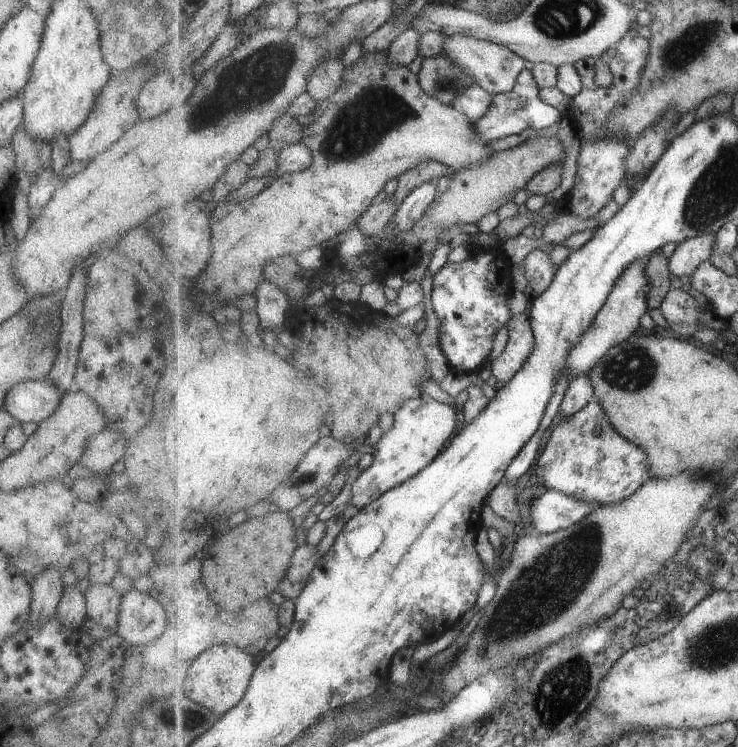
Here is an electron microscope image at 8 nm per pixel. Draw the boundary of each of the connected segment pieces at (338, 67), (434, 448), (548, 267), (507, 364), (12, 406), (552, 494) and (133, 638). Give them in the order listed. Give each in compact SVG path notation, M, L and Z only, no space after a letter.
M328 60L310 77L309 92L319 103L327 101L343 87L346 74L347 69L343 60Z
M426 395L407 400L394 416L394 428L372 448L374 462L354 482L350 506L364 509L436 461L462 429L459 411L456 405L431 400Z
M535 250L523 262L527 268L527 275L531 282L532 293L535 297L542 296L552 286L557 277L560 266L554 266L550 253Z
M518 313L509 322L510 339L504 352L492 364L492 373L508 384L524 368L524 363L531 355L537 343L533 320L525 313Z
M50 379L24 381L8 392L3 406L17 421L42 422L60 406L63 392Z
M549 489L543 495L533 500L530 510L530 528L536 534L548 534L562 529L577 525L586 515L592 514L598 505L587 503L585 499L579 499L577 496L563 493L554 489Z
M136 585L121 596L119 604L119 621L115 628L130 645L143 645L156 640L167 627L167 614L164 607L146 591L146 586Z

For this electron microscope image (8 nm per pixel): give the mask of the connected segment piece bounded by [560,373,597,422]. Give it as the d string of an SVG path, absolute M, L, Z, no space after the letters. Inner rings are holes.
M587 373L580 375L571 382L560 407L561 422L578 414L589 404L595 403L597 401L595 392L594 383Z

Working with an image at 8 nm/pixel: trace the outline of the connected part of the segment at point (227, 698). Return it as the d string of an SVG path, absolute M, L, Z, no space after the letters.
M223 644L209 648L192 665L182 693L223 716L244 700L258 667L254 655L239 646Z

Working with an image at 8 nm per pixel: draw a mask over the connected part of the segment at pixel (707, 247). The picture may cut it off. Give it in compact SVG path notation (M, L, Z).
M703 234L685 240L678 246L671 259L671 272L679 279L688 279L715 253L717 234Z

